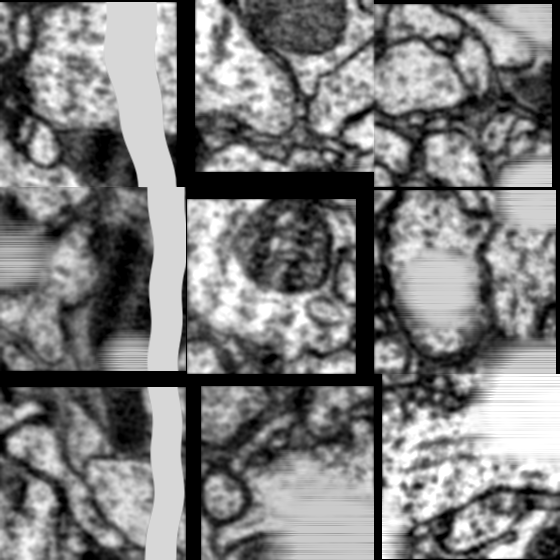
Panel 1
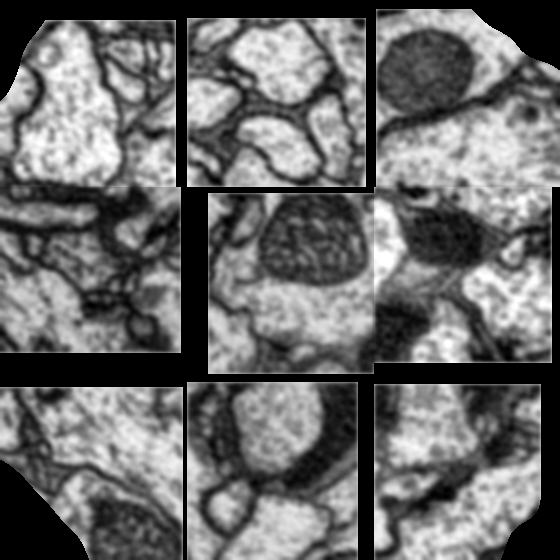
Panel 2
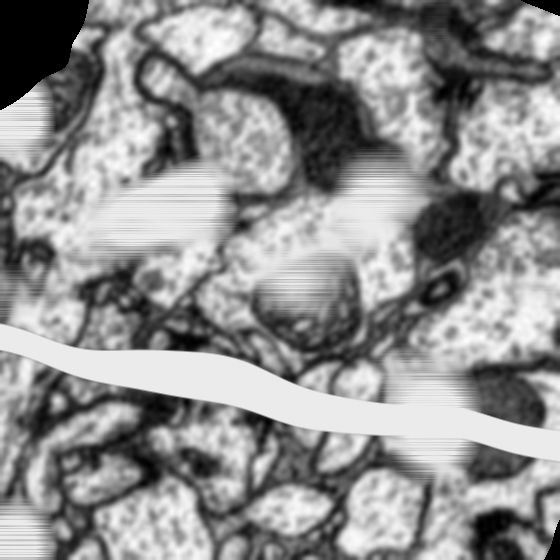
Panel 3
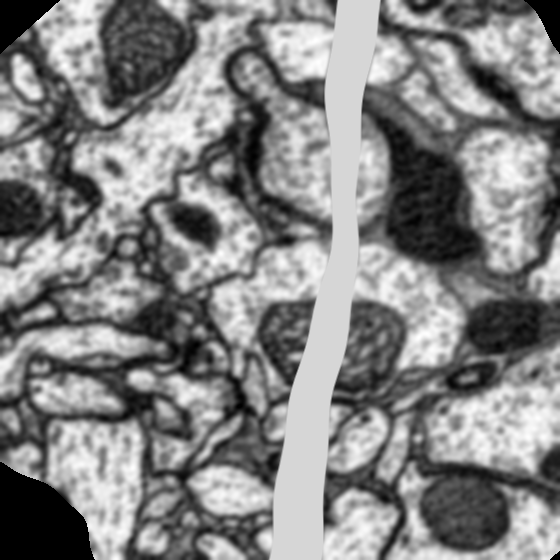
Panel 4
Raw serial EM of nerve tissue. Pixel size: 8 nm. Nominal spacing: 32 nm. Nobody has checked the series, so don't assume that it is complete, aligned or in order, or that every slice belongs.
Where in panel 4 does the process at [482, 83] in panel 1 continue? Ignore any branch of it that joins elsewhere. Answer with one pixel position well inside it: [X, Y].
[217, 547]

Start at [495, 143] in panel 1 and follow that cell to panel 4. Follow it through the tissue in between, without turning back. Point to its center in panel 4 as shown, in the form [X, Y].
[191, 519]

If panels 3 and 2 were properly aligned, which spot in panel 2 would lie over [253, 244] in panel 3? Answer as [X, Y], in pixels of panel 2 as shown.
[285, 321]

